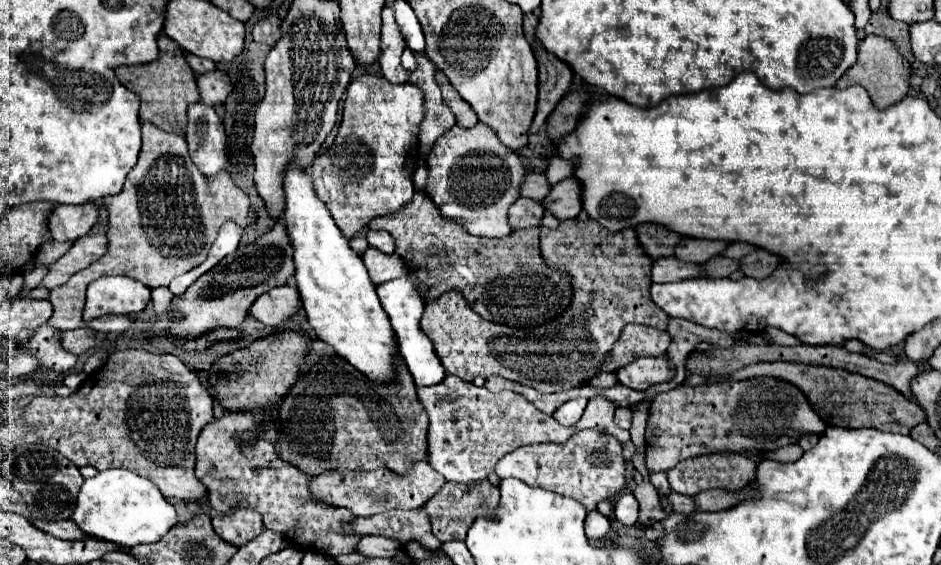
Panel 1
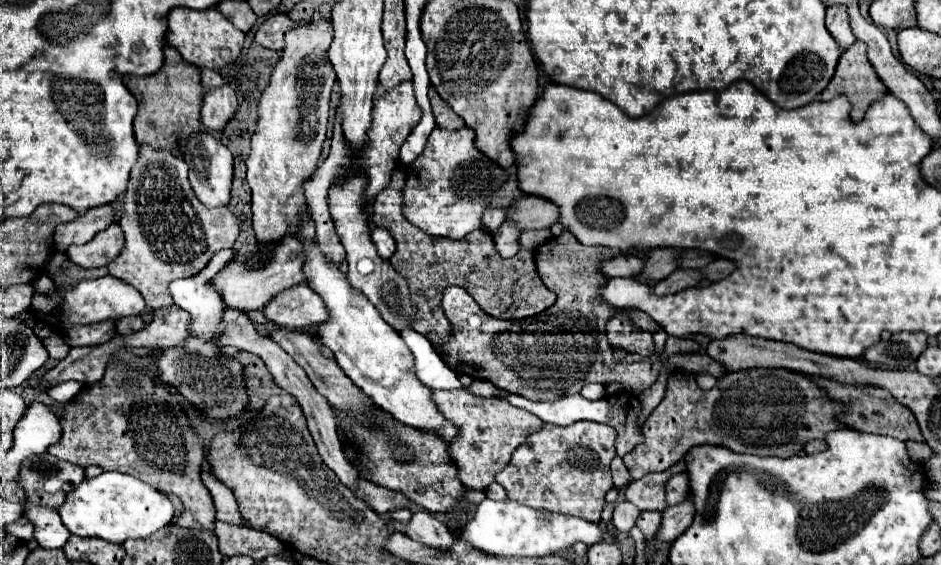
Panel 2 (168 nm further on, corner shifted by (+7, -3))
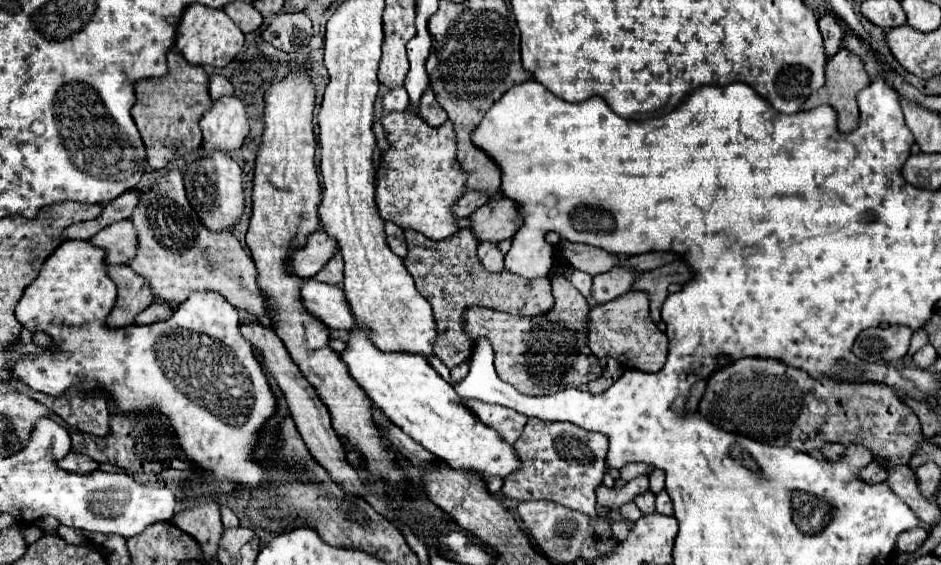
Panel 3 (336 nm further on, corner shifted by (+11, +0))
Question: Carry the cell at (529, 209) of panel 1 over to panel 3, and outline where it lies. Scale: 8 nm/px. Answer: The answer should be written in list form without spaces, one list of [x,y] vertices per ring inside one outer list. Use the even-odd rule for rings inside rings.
[[[481,243],[477,255],[489,271],[501,271],[503,269],[503,253],[499,251],[497,243]]]

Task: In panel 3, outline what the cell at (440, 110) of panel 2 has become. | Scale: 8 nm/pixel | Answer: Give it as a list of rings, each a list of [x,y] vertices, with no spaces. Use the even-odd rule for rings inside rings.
[[[431,87],[423,93],[421,103],[419,103],[419,117],[425,119],[431,127],[441,127],[447,121],[447,113],[445,109],[437,103],[435,93],[431,91]]]

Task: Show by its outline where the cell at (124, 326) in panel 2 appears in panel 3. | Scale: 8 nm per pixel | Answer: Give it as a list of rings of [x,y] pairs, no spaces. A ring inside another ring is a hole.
[[[157,301],[157,303],[149,305],[145,311],[141,311],[141,313],[135,317],[135,325],[151,325],[151,323],[169,319],[171,315],[173,315],[171,305],[167,305],[167,303],[159,303],[159,301]]]

